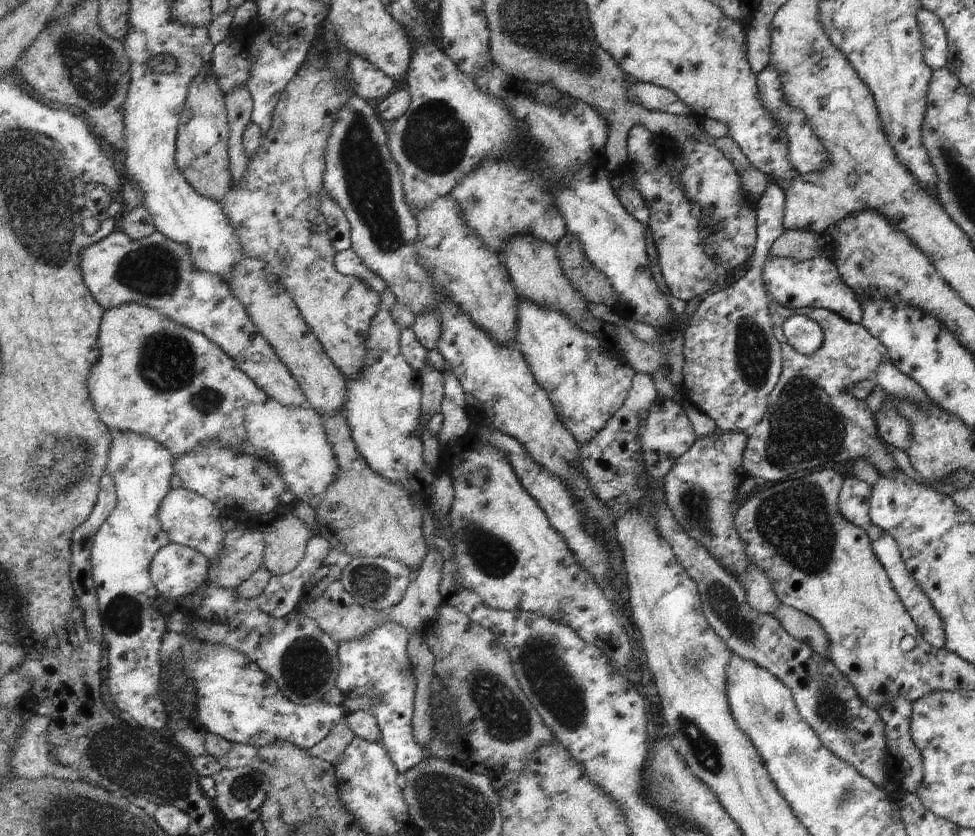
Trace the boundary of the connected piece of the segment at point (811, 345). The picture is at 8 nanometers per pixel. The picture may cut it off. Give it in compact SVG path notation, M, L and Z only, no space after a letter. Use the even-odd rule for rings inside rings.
M804 314L791 316L782 324L782 331L790 346L804 354L814 354L824 340L824 334L818 322Z

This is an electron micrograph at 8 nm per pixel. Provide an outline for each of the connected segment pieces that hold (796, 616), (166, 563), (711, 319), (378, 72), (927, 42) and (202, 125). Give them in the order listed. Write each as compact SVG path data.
M782 606L772 614L792 638L808 643L822 658L828 659L828 634L815 618L791 606Z
M170 543L156 554L151 574L163 599L180 602L196 594L210 580L212 565L200 550Z
M772 180L764 190L764 196L757 200L756 216L759 218L759 241L756 242L756 254L747 264L748 271L739 280L726 288L708 295L702 302L698 314L692 320L682 318L681 328L686 328L686 380L681 384L685 400L690 401L714 420L718 431L747 432L758 425L767 414L768 396L778 384L782 372L781 346L775 337L774 322L768 312L769 297L763 282L762 263L768 258L768 250L784 230L785 192Z
M358 53L352 54L350 68L352 78L356 80L356 92L364 100L386 98L396 88L396 80L391 75Z
M921 9L916 14L920 36L923 36L924 62L933 70L946 66L948 40L946 30L936 14Z
M208 65L192 82L187 108L182 112L177 144L180 170L200 194L218 202L224 202L234 189L230 147L232 128L226 95L215 70Z

